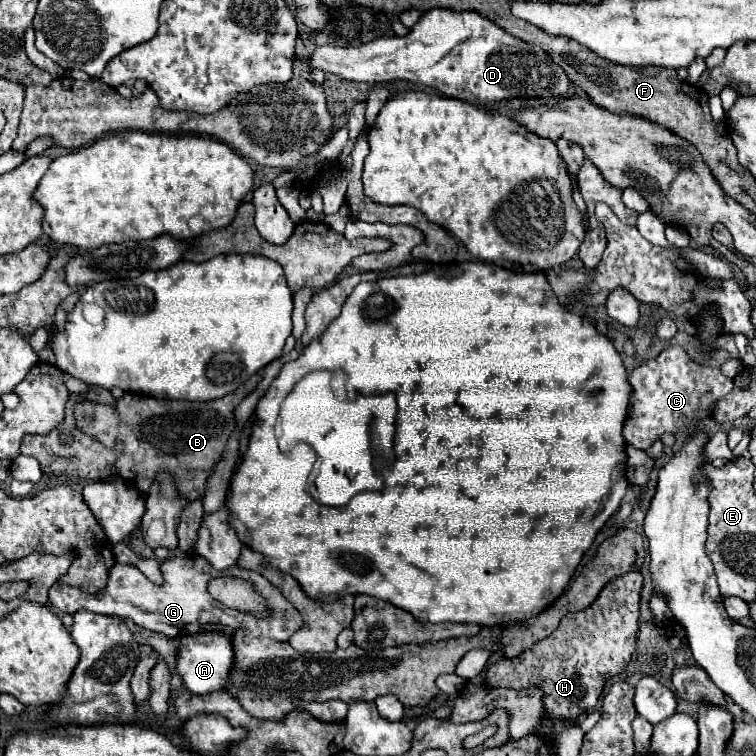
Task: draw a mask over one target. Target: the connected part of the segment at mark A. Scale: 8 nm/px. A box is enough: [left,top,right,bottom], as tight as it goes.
[174,632,232,694]

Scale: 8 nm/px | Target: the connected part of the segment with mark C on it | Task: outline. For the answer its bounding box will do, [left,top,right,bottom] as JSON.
[624,348,732,450]

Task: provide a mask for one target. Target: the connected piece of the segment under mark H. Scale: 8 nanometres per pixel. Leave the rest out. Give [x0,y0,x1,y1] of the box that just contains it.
[484,572,642,724]

